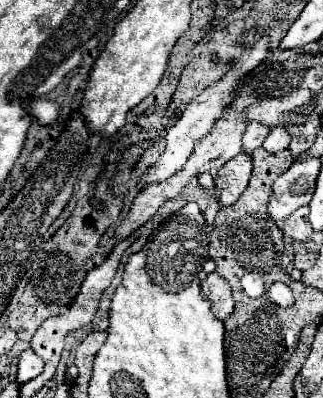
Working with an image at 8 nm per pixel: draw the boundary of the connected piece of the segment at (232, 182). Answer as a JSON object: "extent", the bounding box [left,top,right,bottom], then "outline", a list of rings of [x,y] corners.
{"extent":[215,151,253,205],"outline":[[[241,151],[237,157],[227,161],[227,165],[223,165],[217,171],[215,187],[219,191],[219,203],[221,205],[231,205],[231,203],[235,203],[237,197],[241,197],[241,193],[249,185],[251,169],[253,169],[251,153]]]}

